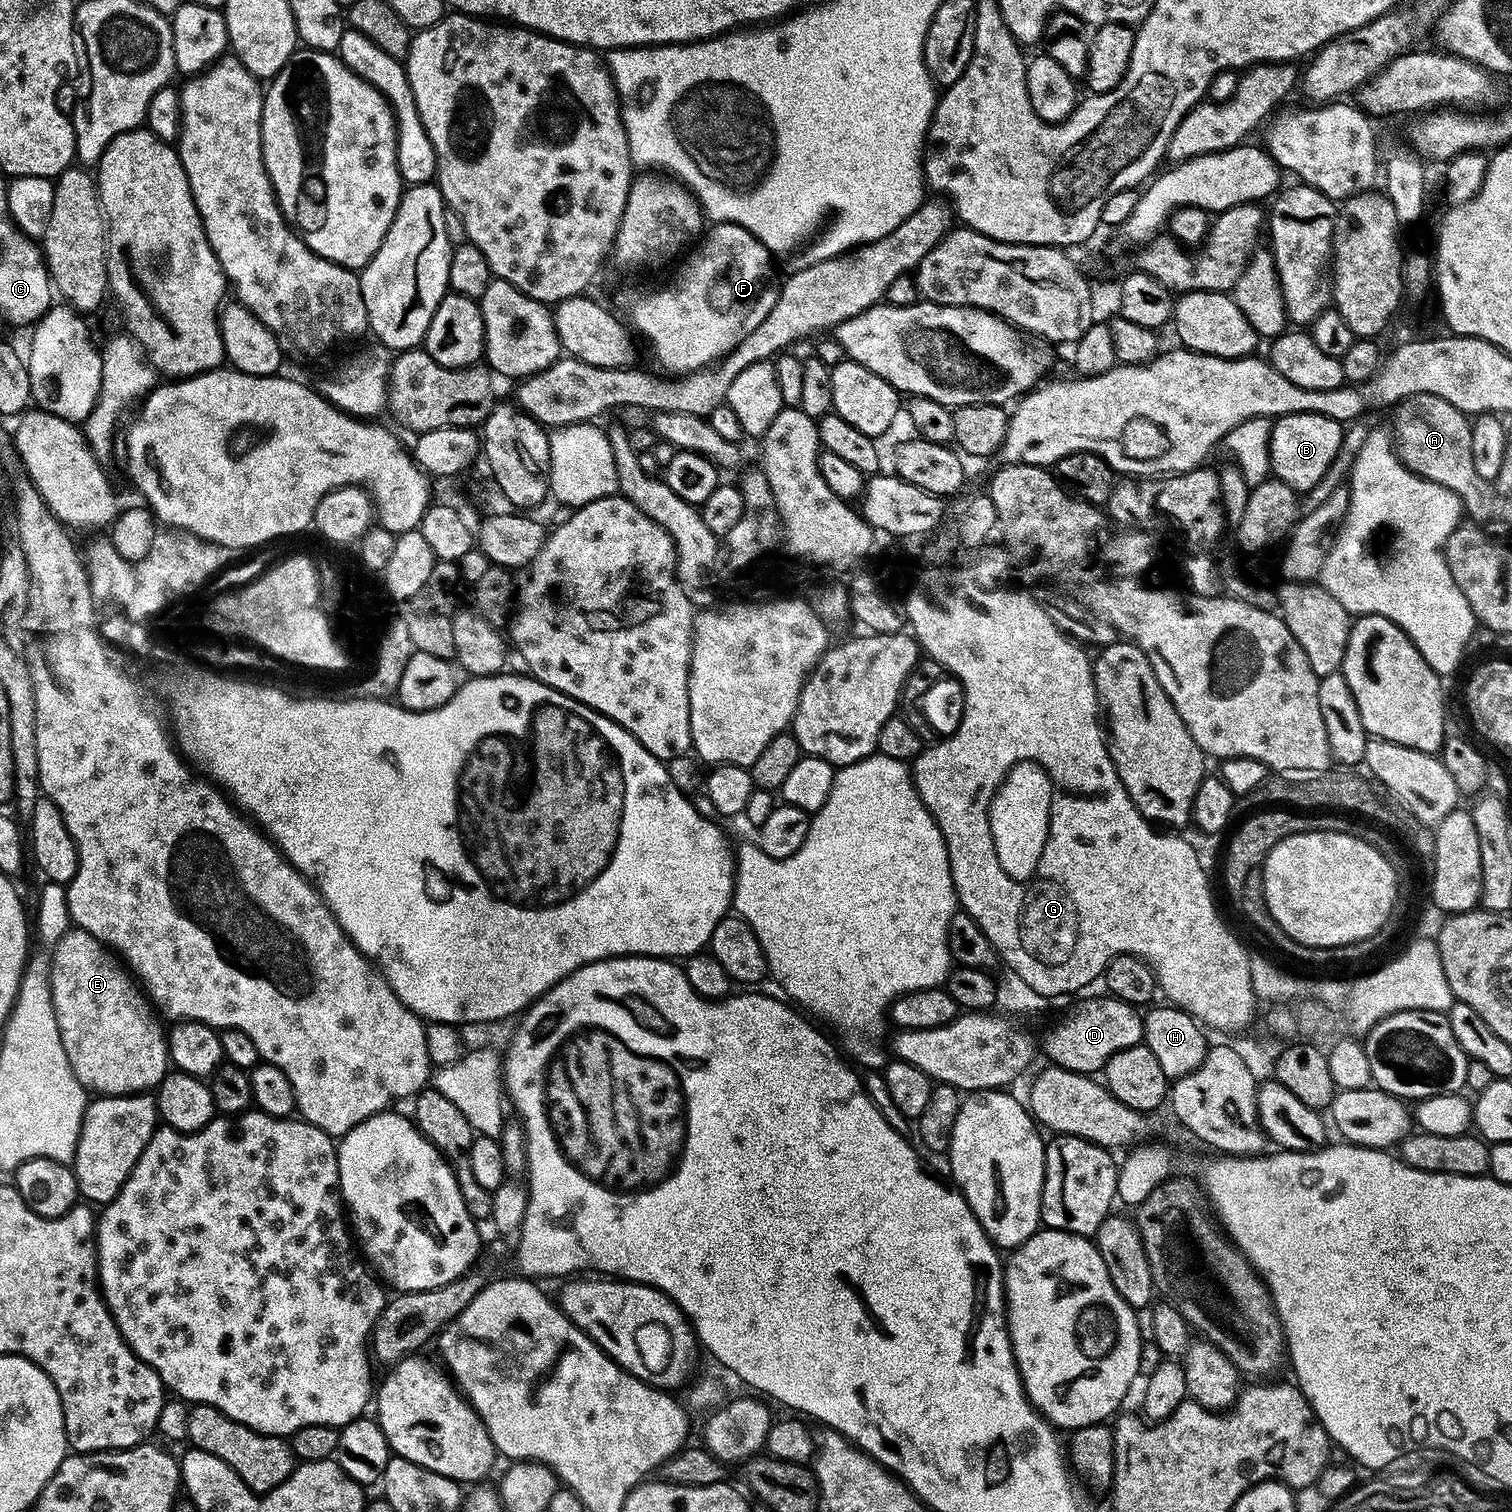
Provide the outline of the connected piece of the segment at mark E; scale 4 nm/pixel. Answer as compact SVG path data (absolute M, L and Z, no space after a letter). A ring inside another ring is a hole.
M69 930L63 937L55 941L54 948L56 948L56 953L54 953L53 956L50 956L52 1001L54 1002L54 1010L56 1011L58 1026L60 1027L60 1033L62 1034L62 1046L66 1046L66 1058L70 1058L70 1066L74 1070L74 1074L78 1078L80 1085L89 1093L95 1094L97 1097L138 1096L159 1089L160 1084L168 1077L170 1071L169 1037L166 1035L166 1028L163 1028L163 1026L160 1025L161 1017L158 1015L157 1009L150 1003L149 997L142 991L141 985L125 971L121 961L117 959L112 952L105 948L104 945L99 944L90 934L86 934L79 930Z

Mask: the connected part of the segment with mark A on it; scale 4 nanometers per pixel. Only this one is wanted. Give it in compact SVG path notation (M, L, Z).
M1416 395L1403 400L1393 409L1392 415L1394 415L1392 434L1398 445L1400 461L1412 473L1424 480L1432 481L1454 493L1458 493L1467 513L1477 521L1484 520L1488 522L1505 517L1507 499L1499 494L1495 483L1486 480L1478 473L1474 463L1473 423L1467 415L1458 411L1446 400L1434 395Z

